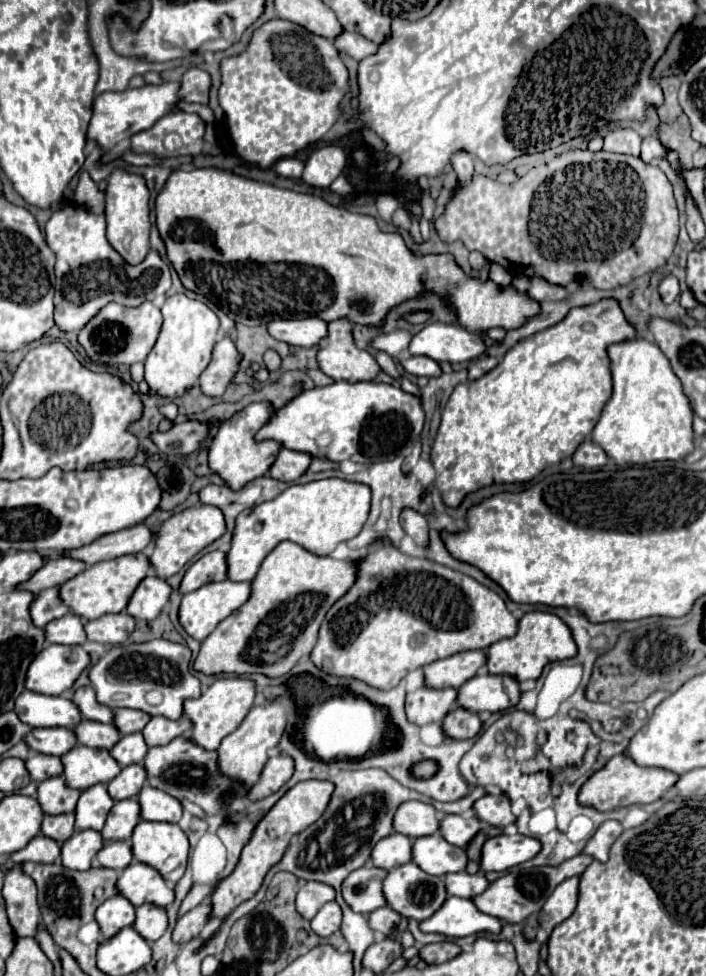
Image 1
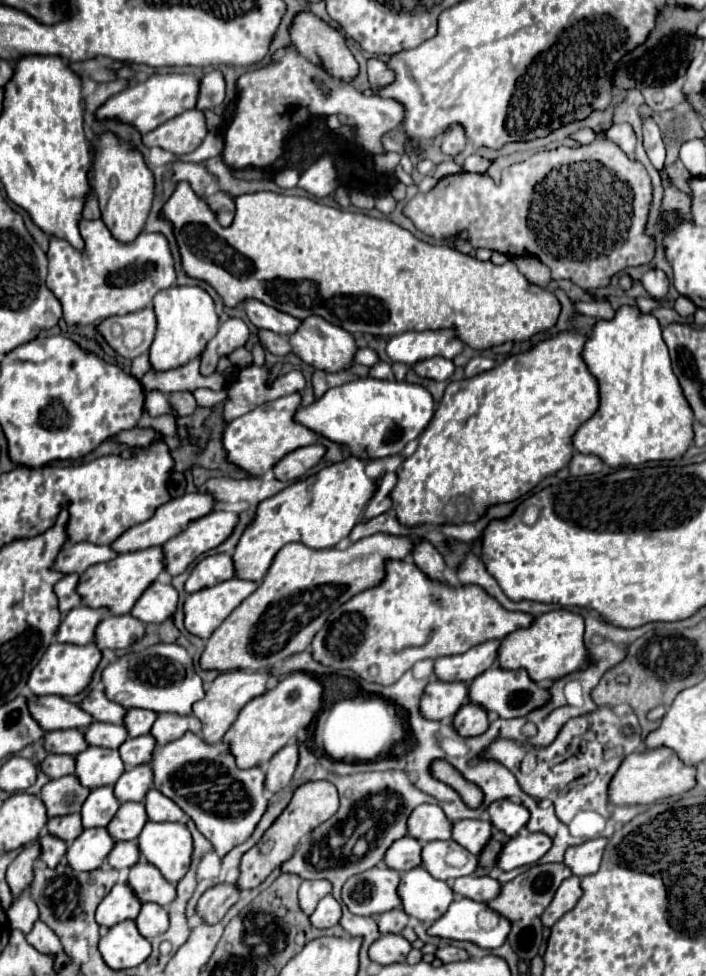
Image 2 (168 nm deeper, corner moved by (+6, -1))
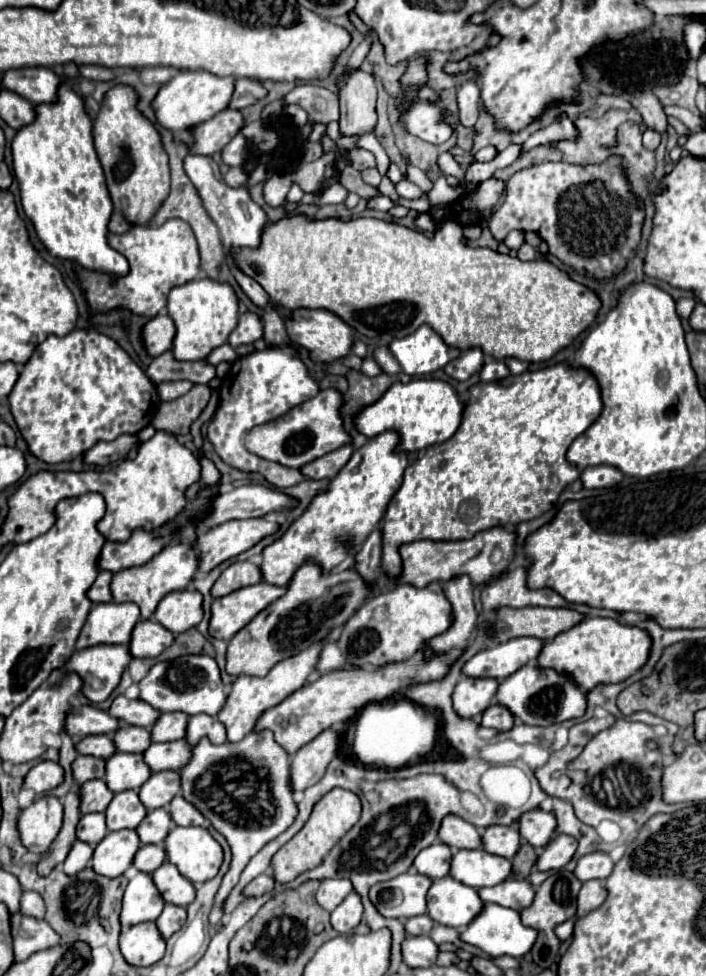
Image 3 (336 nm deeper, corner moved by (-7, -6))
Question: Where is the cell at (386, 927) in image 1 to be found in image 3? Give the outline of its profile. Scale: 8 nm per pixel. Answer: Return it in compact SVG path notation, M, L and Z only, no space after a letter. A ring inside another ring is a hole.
M415 915L405 921L405 931L409 935L427 935L433 929L435 921L429 915Z

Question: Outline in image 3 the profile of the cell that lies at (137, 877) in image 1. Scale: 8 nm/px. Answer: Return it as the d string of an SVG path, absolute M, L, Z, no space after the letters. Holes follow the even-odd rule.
M165 861L155 873L153 873L153 881L157 885L157 889L161 891L163 899L167 903L173 905L181 905L187 907L193 899L195 899L195 887L191 881L187 881L179 869L175 865L171 865L169 861Z

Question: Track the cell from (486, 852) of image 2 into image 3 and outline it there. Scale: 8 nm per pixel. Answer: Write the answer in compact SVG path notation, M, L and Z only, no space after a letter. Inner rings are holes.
M521 841L521 849L513 857L513 873L511 873L511 877L513 879L527 879L533 865L535 865L535 861L537 861L537 851L527 841Z

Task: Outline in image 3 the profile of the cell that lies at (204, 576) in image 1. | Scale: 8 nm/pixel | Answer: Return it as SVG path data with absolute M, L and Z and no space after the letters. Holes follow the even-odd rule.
M237 561L221 573L221 577L215 581L211 593L213 593L213 597L223 597L241 587L257 585L261 581L263 581L263 575L257 565L253 565L251 561Z

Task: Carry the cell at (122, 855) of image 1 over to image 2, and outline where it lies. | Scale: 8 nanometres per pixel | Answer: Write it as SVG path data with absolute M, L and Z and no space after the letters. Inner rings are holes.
M130 840L130 842L116 842L114 848L110 850L106 862L116 868L116 870L128 870L130 866L134 866L140 860L140 852L138 852L138 842Z

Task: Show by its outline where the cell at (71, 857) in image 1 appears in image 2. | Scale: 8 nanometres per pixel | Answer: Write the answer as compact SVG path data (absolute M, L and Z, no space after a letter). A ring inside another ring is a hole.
M90 828L84 830L72 844L68 844L66 858L70 868L78 872L90 872L100 868L112 846L114 840L106 832L106 828Z

